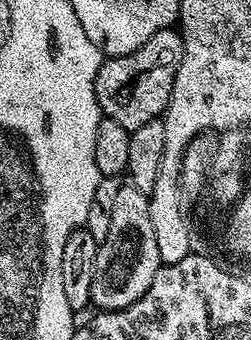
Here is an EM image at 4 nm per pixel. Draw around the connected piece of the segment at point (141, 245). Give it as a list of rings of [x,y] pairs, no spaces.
[[[129,182],[123,183],[116,202],[113,203],[108,238],[99,243],[98,253],[94,255],[94,268],[88,277],[92,286],[91,305],[104,312],[121,312],[123,308],[132,306],[132,302],[139,300],[148,290],[148,286],[152,286],[152,278],[156,278],[162,265],[160,250],[156,247],[156,233],[152,230],[150,198],[140,194],[140,190],[133,188]]]

